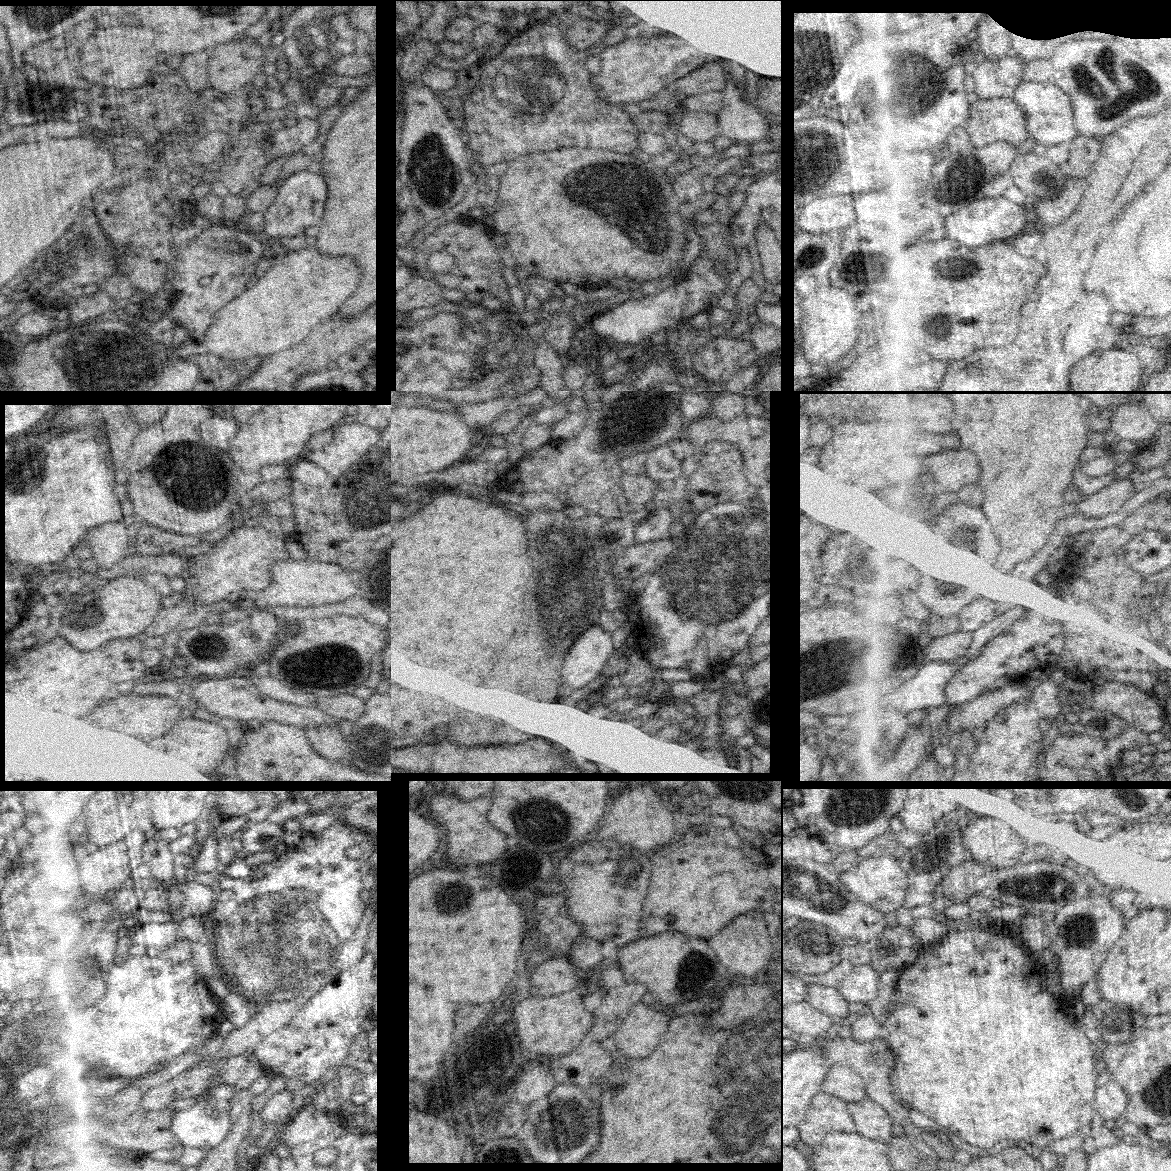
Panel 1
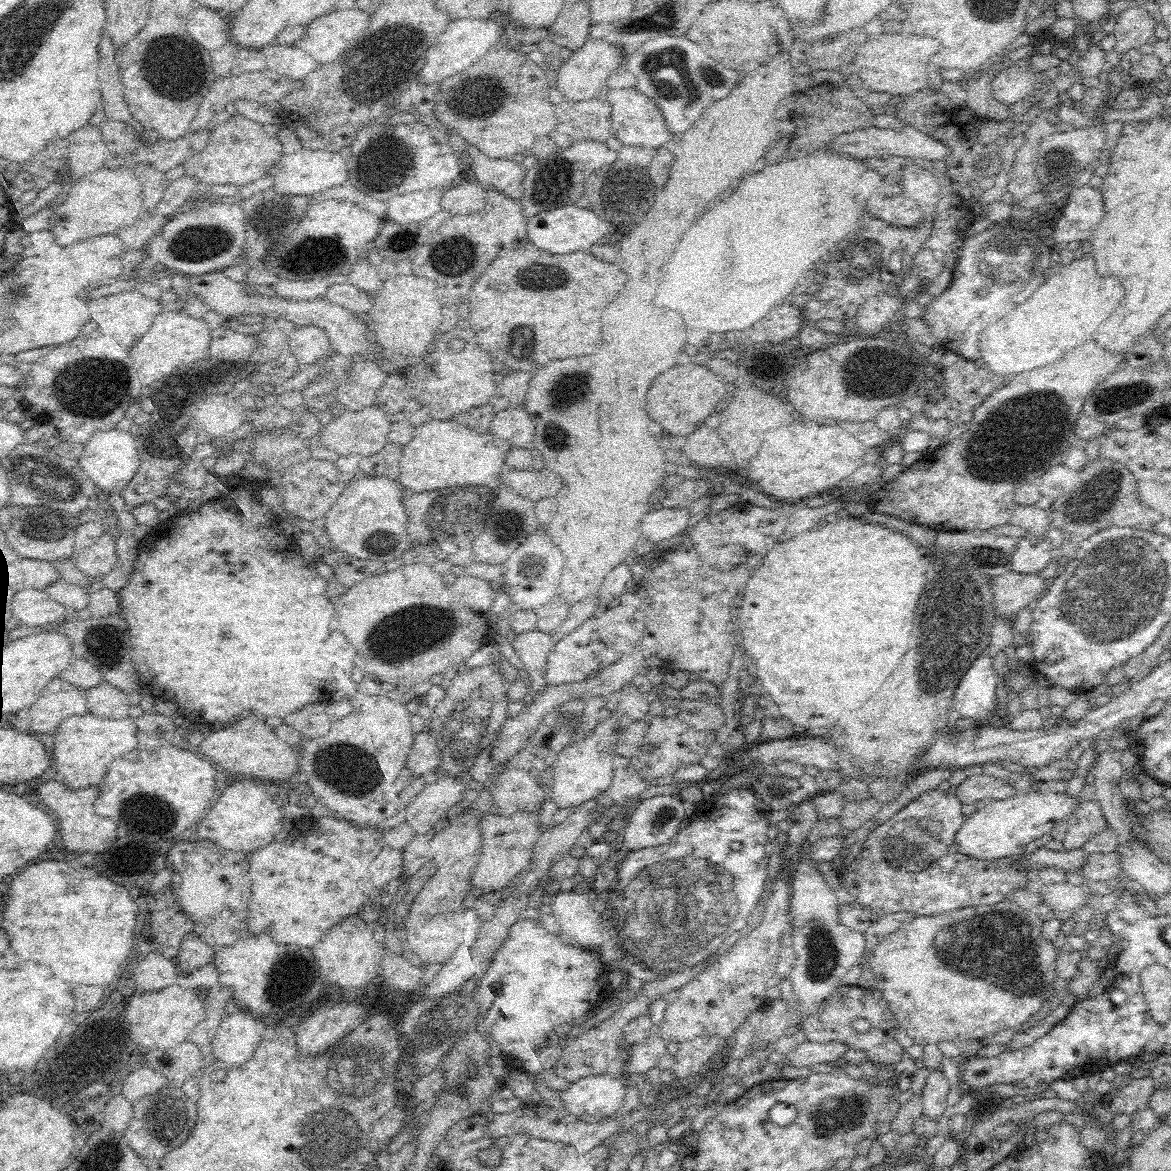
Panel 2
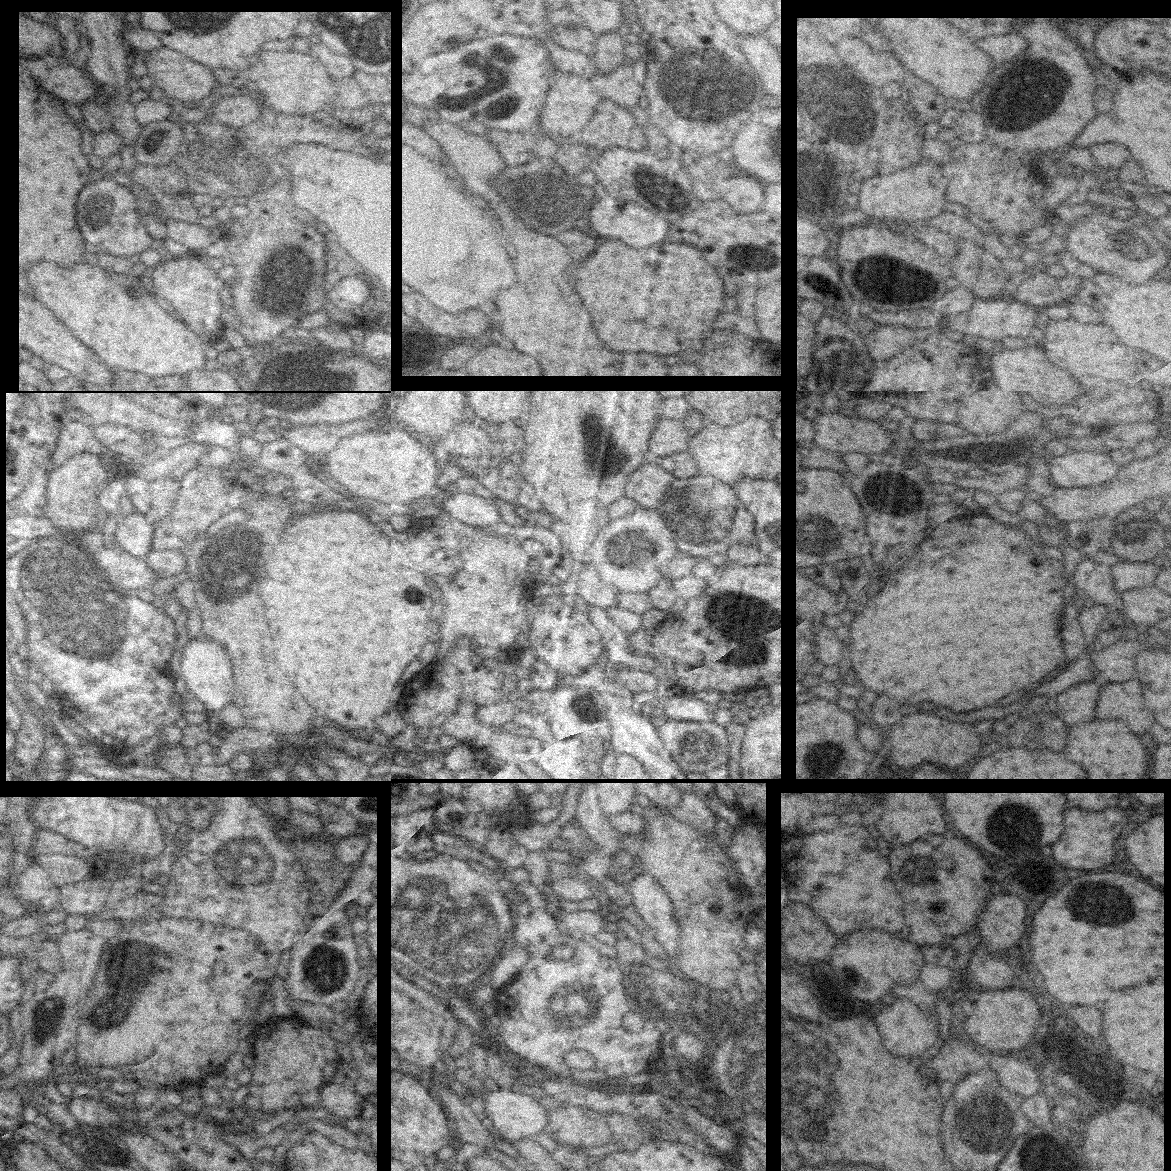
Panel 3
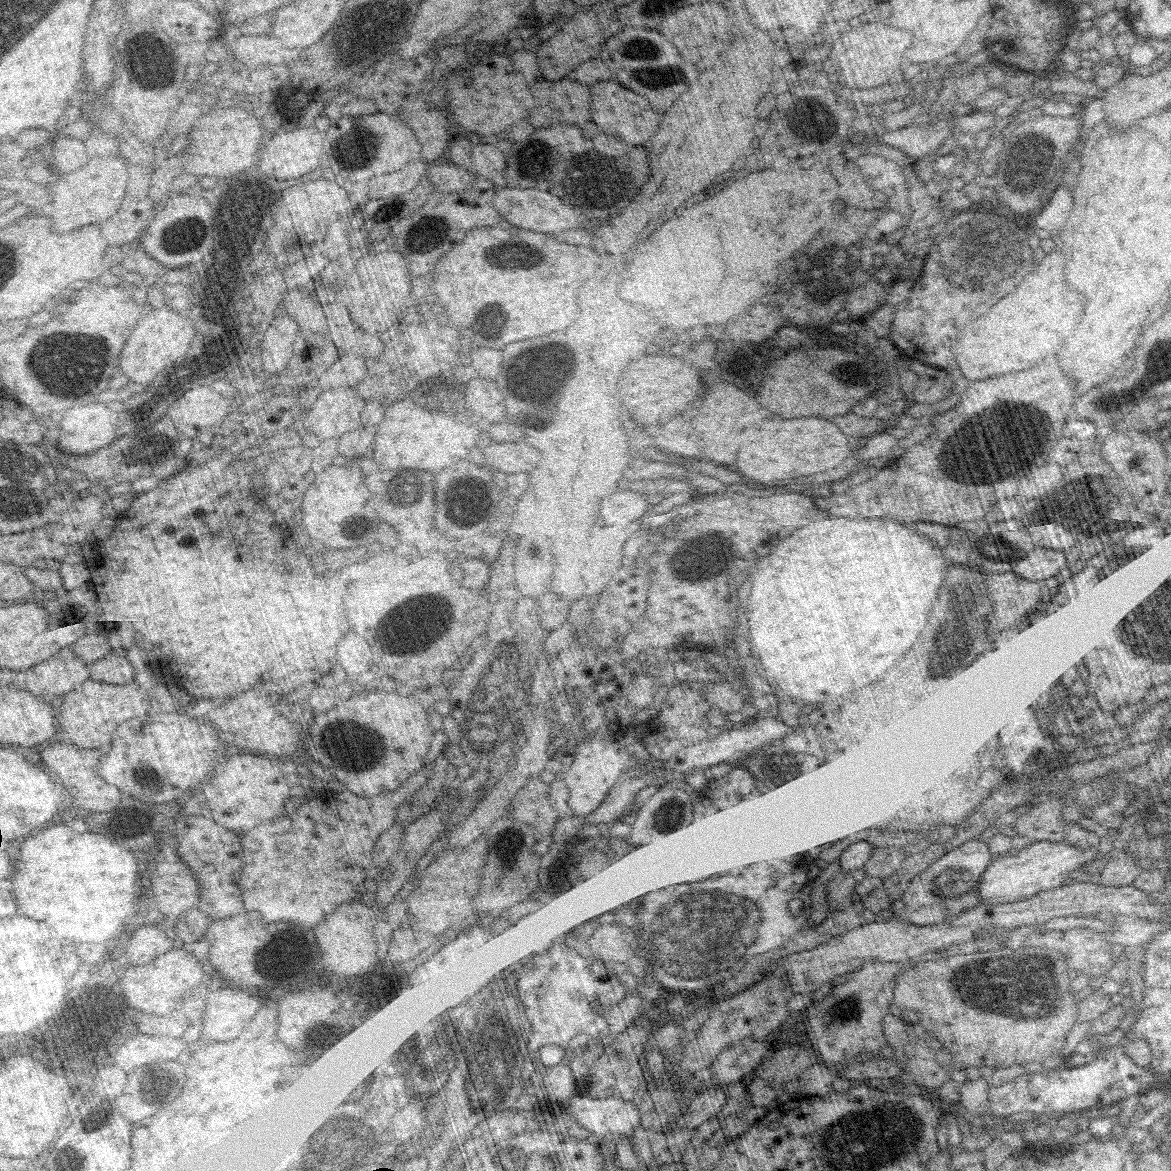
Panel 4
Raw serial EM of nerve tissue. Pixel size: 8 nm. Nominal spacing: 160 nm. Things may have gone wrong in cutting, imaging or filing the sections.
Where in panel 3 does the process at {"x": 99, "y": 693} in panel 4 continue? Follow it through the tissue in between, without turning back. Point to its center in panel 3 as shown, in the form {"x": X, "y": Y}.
{"x": 1112, "y": 758}

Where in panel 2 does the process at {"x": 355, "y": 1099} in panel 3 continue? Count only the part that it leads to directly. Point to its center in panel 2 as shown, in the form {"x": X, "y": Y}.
{"x": 806, "y": 1054}

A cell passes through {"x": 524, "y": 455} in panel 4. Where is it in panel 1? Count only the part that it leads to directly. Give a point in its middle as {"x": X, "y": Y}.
{"x": 952, "y": 470}

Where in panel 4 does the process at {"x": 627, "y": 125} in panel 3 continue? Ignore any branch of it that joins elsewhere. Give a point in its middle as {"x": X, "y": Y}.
{"x": 560, "y": 101}

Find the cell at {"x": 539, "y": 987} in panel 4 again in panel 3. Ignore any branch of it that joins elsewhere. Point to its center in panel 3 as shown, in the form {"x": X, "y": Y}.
{"x": 552, "y": 1006}

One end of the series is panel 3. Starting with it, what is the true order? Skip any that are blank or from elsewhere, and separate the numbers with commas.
3, 1, 2, 4

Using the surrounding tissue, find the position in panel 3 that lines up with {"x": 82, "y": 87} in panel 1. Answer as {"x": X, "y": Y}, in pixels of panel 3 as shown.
{"x": 332, "y": 111}

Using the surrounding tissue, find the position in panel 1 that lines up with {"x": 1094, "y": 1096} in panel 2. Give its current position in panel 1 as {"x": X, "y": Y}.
{"x": 707, "y": 339}

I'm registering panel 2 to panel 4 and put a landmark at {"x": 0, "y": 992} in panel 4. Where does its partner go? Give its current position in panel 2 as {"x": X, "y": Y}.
{"x": 4, "y": 1031}

